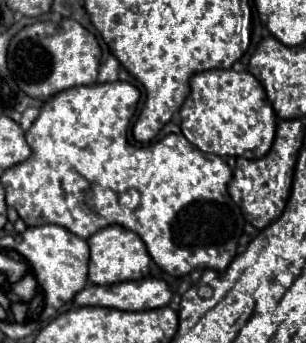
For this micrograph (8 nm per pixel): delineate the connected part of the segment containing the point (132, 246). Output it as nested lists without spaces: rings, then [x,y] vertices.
[[[118,224],[106,226],[88,238],[88,246],[90,246],[88,282],[106,286],[106,284],[116,284],[126,280],[140,280],[148,276],[150,254],[144,242],[138,238],[138,234],[134,234],[132,230],[126,230],[124,226],[118,226]]]

